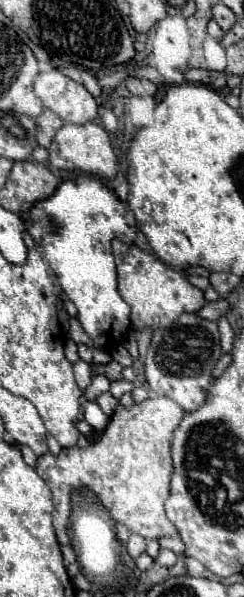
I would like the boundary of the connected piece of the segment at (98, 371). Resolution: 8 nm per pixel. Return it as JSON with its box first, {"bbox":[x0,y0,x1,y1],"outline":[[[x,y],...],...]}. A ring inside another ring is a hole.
{"bbox":[92,361,122,381],"outline":[[[110,361],[106,365],[92,363],[92,375],[104,375],[110,381],[120,381],[122,379],[122,365],[116,363],[116,361]]]}

